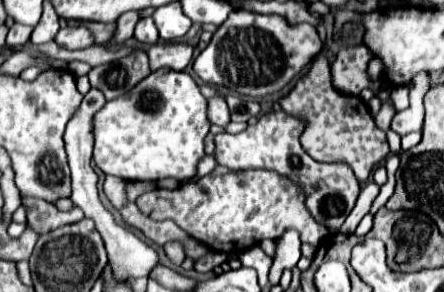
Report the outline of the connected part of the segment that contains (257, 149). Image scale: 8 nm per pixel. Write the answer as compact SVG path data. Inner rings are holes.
M286 111L266 113L258 119L256 125L250 125L236 135L216 133L214 135L214 145L216 145L214 159L218 165L228 167L232 171L272 169L280 175L286 175L288 179L292 179L306 191L306 207L312 213L312 217L326 227L340 229L358 199L360 183L346 163L314 161L300 145L300 135L304 127L306 125L300 117L294 117Z

